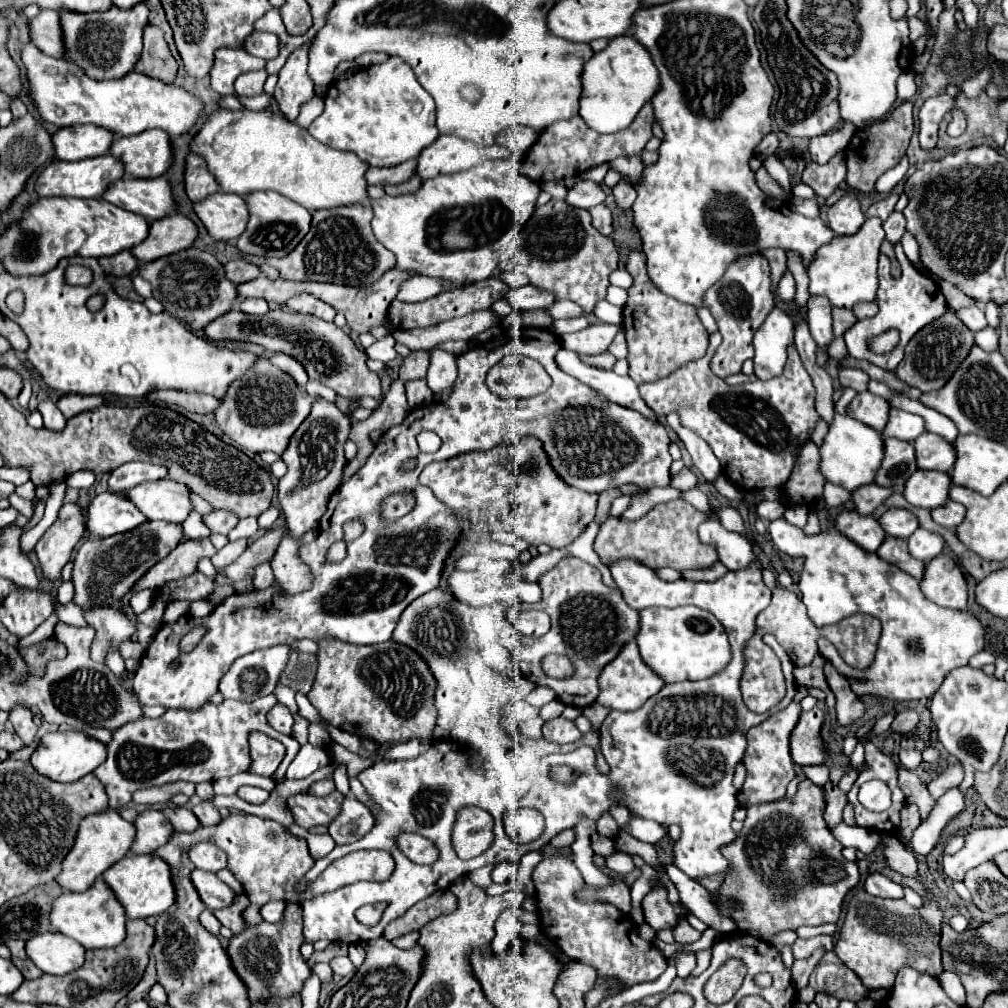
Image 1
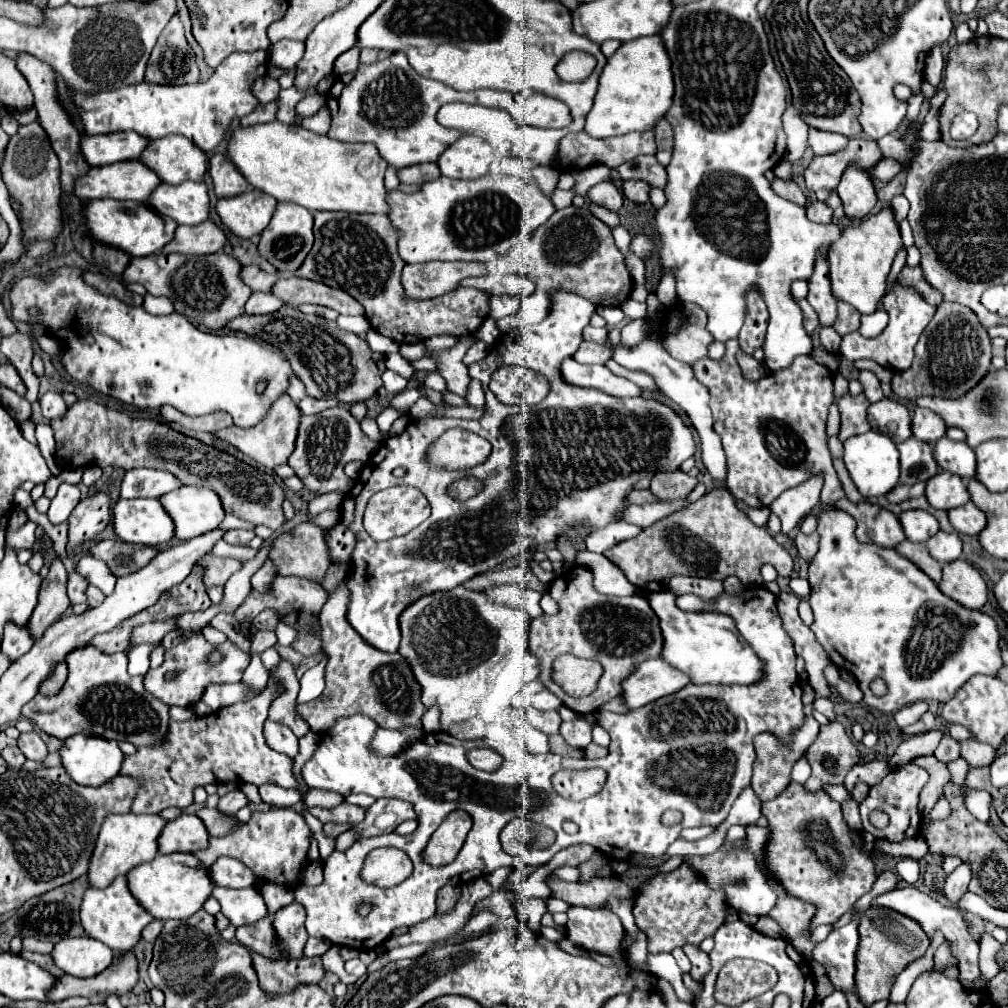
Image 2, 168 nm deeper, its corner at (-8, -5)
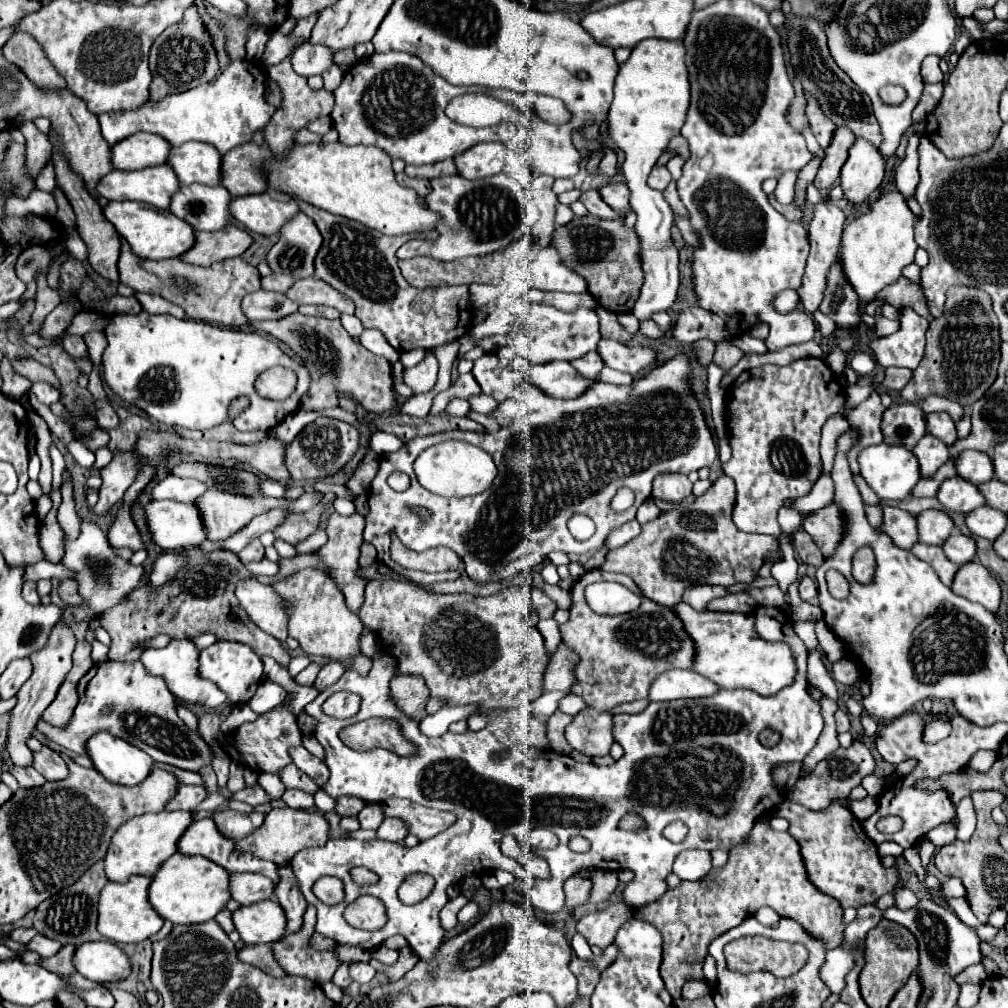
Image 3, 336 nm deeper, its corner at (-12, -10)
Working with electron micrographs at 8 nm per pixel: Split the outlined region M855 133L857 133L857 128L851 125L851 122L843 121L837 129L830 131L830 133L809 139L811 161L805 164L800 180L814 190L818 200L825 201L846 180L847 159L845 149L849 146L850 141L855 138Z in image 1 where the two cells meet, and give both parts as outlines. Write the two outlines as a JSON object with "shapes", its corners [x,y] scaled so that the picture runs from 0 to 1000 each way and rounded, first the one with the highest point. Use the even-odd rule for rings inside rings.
{"shapes":[[[[836,120],[834,124],[809,137],[803,138],[803,150],[805,160],[812,163],[820,163],[825,156],[831,153],[831,150],[838,149],[843,140],[848,137],[850,127],[844,124],[844,121]]],[[[838,149],[831,150],[820,163],[804,160],[799,163],[794,179],[804,185],[813,199],[822,196],[839,179],[840,158]]]]}

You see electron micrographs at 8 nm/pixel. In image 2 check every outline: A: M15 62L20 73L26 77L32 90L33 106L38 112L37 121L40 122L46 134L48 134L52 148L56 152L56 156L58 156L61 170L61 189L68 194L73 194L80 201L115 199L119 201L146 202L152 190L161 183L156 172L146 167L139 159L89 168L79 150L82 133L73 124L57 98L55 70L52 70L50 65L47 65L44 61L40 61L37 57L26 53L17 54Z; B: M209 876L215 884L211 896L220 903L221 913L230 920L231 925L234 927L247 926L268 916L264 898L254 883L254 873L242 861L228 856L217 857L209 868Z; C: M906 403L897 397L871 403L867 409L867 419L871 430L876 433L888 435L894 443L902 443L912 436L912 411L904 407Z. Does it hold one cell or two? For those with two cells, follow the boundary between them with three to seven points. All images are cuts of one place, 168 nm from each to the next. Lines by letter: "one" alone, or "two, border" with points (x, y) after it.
A: two, border (88, 167), (84, 173), (73, 181), (73, 193)
B: two, border (215, 885), (231, 888), (255, 885)
C: one

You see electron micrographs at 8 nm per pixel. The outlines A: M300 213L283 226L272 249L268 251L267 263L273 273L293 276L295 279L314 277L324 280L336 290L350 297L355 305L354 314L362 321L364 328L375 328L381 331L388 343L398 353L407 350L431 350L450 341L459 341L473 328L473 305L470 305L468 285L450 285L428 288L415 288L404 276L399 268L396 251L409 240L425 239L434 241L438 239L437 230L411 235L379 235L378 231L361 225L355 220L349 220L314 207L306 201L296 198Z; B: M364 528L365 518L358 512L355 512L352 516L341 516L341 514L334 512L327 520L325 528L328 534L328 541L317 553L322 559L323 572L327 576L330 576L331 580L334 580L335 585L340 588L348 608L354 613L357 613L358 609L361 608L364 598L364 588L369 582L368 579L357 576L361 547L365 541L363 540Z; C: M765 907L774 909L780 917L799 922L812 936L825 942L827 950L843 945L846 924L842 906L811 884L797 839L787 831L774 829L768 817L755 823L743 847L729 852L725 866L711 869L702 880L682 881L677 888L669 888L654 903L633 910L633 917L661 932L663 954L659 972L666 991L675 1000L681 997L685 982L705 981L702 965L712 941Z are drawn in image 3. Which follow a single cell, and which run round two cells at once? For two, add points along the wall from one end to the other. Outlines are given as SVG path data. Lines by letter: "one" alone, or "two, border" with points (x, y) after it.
A: two, border (300, 211), (303, 211), (315, 223), (322, 239), (314, 258), (314, 274)
B: one
C: one

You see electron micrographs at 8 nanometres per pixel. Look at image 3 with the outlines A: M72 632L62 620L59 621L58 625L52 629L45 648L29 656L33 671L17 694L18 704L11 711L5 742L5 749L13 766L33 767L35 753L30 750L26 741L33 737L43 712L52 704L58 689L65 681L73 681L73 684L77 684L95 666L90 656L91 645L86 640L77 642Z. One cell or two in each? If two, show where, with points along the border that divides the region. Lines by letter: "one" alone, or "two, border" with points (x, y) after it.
A: two, border (77, 642), (71, 654), (72, 664), (65, 675), (65, 680)

